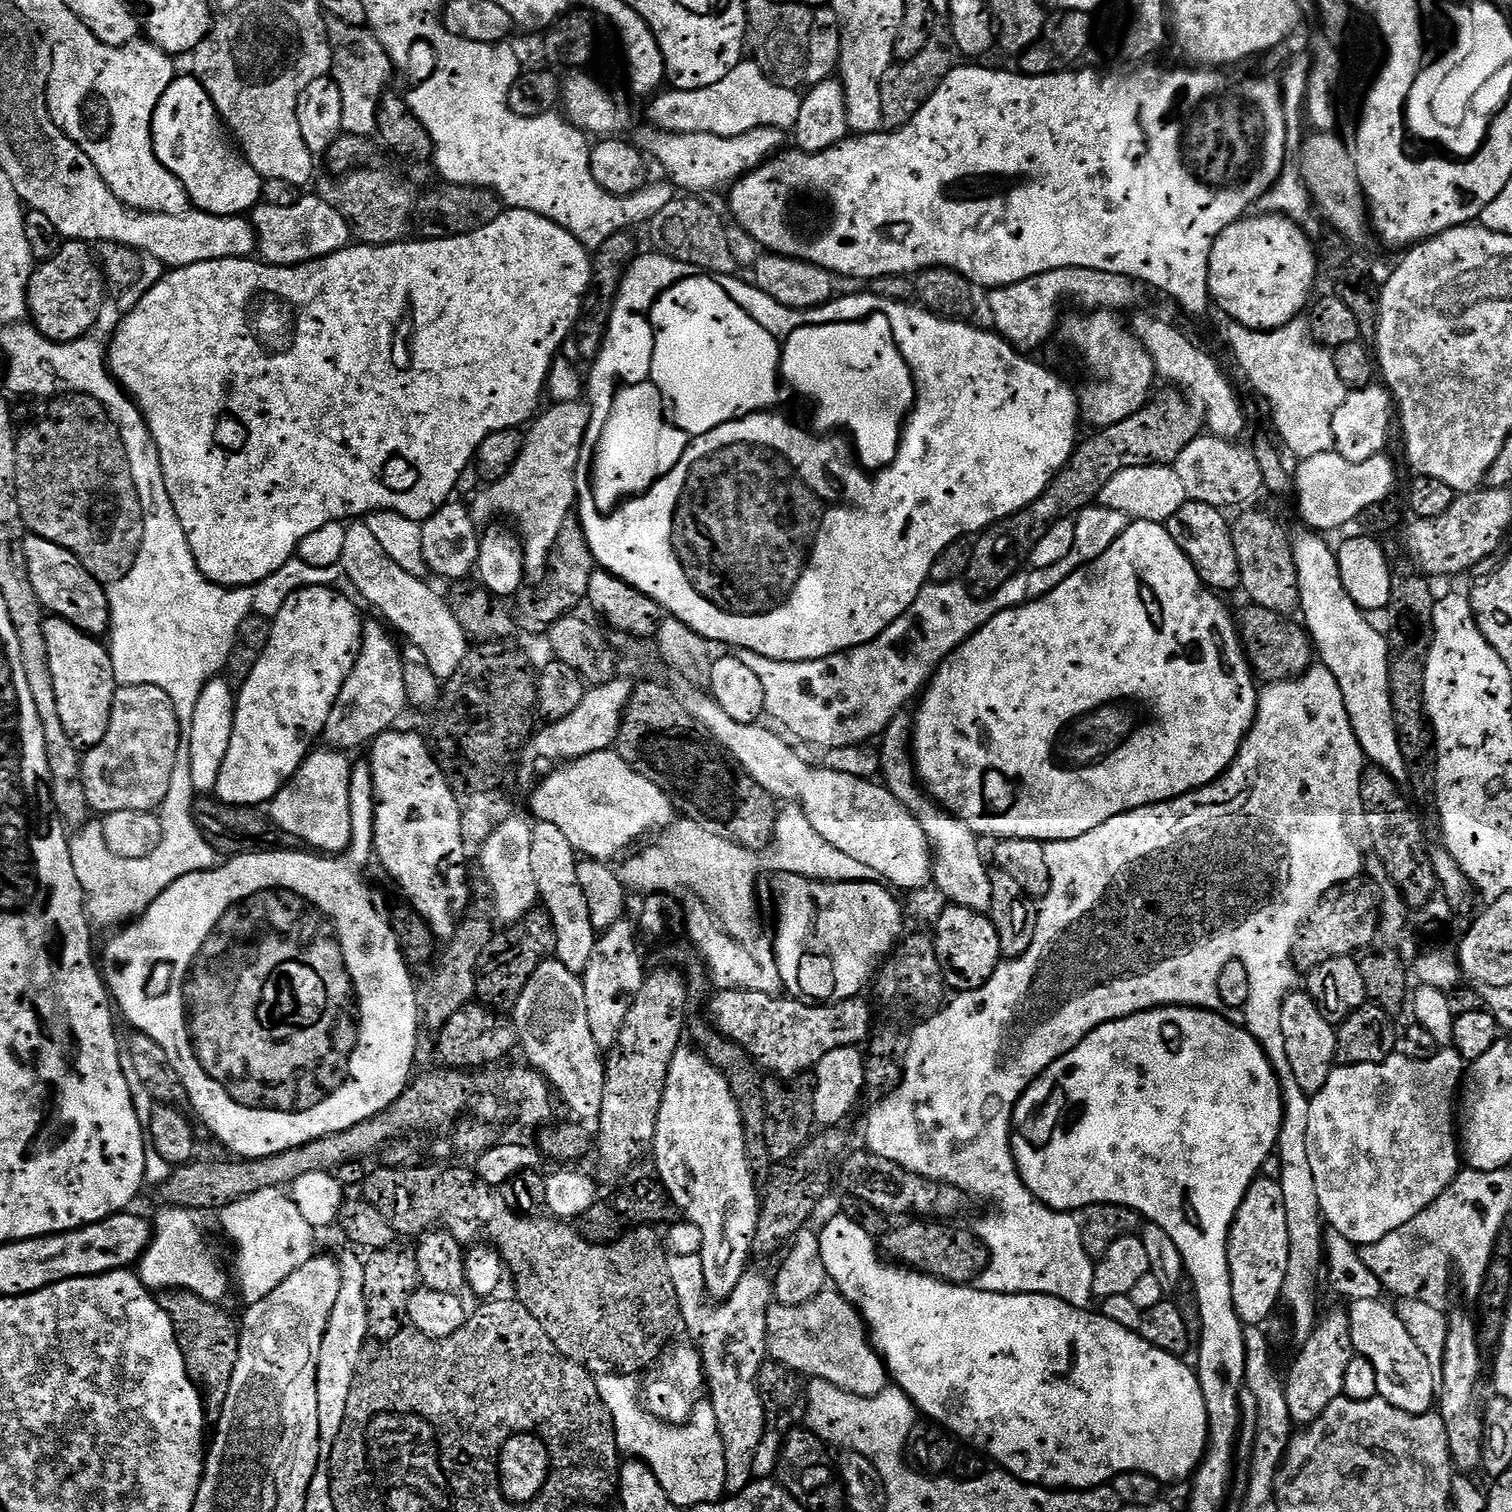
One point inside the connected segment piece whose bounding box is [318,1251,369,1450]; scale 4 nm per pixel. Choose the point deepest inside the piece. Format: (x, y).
(343, 1344)

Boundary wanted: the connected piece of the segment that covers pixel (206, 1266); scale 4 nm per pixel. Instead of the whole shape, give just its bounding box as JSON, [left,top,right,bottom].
[138,1207,230,1301]

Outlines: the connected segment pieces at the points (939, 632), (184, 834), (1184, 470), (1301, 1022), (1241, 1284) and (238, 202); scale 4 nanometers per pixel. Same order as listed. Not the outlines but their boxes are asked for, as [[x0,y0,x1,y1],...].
[[734,575,1029,778],[68,738,218,926],[1174,434,1264,510],[1282,990,1337,1094],[1228,1178,1290,1325],[152,75,264,216]]

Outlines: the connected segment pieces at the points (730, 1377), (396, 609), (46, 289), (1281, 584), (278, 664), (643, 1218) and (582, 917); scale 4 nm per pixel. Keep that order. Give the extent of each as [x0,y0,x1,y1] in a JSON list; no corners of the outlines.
[[669,1255,774,1497],[339,522,468,682],[28,240,106,344],[1230,510,1300,614],[214,586,362,805],[578,1179,682,1244],[530,821,598,974]]

